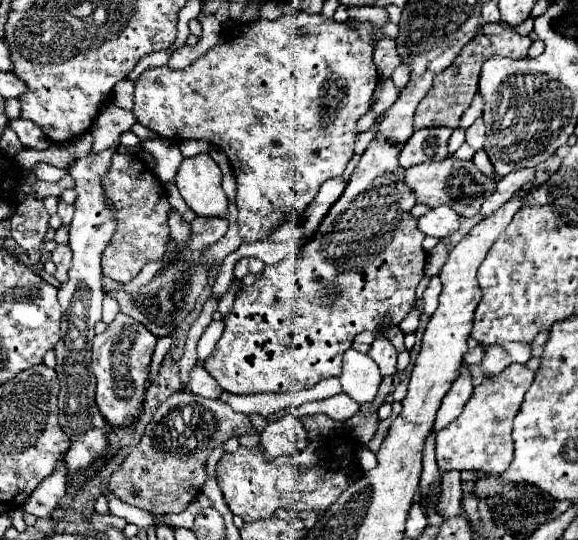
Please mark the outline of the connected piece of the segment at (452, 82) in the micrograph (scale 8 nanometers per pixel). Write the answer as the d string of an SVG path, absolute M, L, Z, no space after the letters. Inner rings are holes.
M489 23L489 25L481 27L481 31L477 31L477 33L479 35L473 37L465 45L461 55L457 55L457 59L441 75L437 75L437 79L433 79L435 81L433 87L429 89L429 93L423 97L423 101L417 107L415 129L427 129L427 127L457 129L461 115L469 109L469 105L477 93L481 65L487 59L491 59L493 55L503 55L503 57L511 57L511 59L525 59L529 47L531 47L529 37L515 33L511 27L505 27L505 23Z

